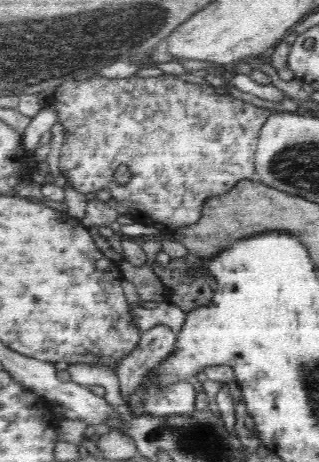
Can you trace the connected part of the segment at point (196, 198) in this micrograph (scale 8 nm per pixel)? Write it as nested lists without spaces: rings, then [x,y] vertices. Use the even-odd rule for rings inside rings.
[[[171,74],[157,78],[134,76],[129,79],[96,76],[79,82],[65,82],[53,92],[55,94],[43,92],[43,96],[45,106],[56,110],[58,122],[63,124],[66,132],[60,150],[60,172],[77,192],[86,195],[109,190],[112,198],[124,204],[126,212],[133,218],[151,218],[139,220],[141,224],[173,230],[195,224],[201,218],[201,208],[207,198],[227,194],[237,182],[255,178],[253,164],[257,140],[261,134],[259,130],[271,115],[269,109],[257,108],[229,94],[219,96],[207,84],[183,82]],[[115,160],[119,160],[119,166],[125,164],[131,170],[131,180],[125,186],[119,186],[113,180],[113,174],[119,166],[109,166],[109,162]]]

